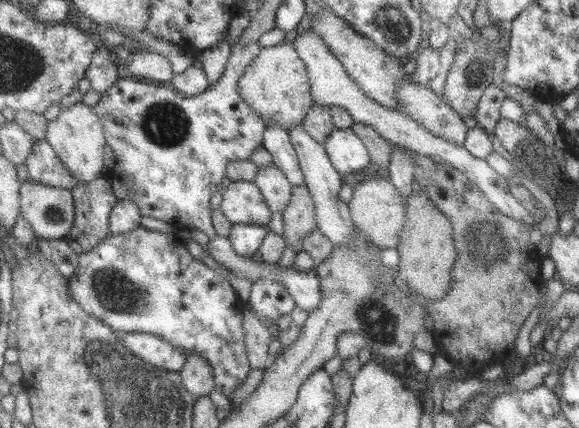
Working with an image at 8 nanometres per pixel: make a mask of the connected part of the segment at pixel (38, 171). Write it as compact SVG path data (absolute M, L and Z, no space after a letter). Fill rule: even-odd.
M45 138L37 141L33 154L26 162L29 178L47 186L71 189L77 186L79 180L72 178L69 168L56 154L56 150Z

